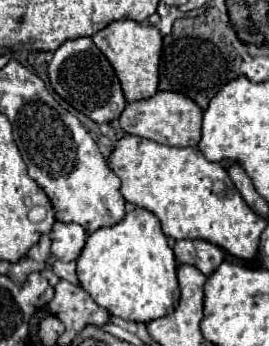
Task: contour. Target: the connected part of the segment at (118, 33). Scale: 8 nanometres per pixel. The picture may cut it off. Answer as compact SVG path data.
M118 20L106 26L104 30L96 32L92 40L112 64L128 102L152 98L158 92L158 64L162 50L162 36L158 28L150 24L138 24L132 20Z

